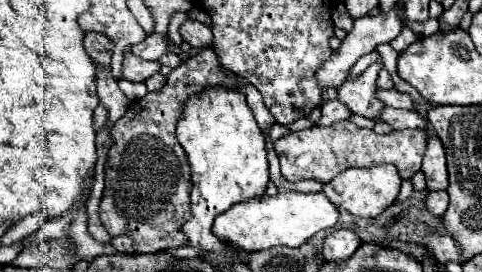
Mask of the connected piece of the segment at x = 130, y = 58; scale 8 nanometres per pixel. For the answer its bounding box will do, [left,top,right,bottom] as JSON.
[123,55,159,81]

